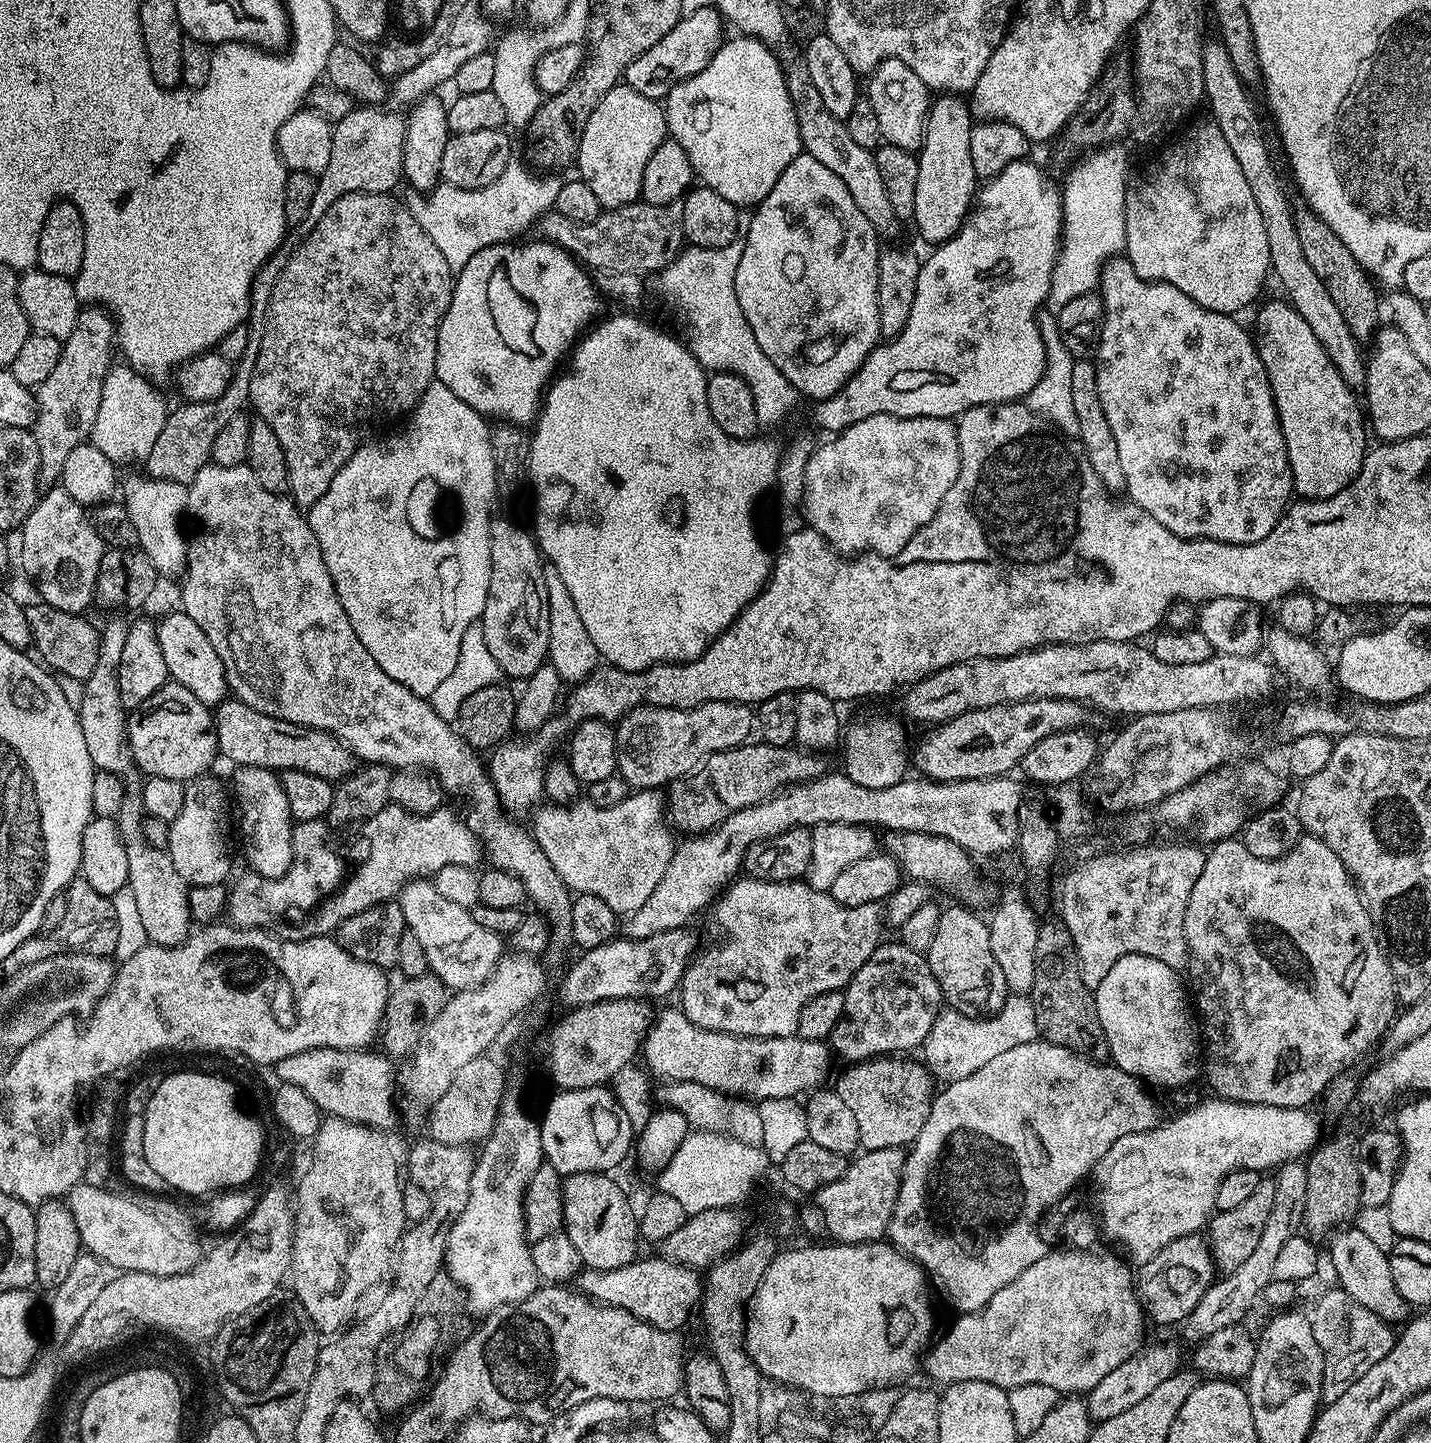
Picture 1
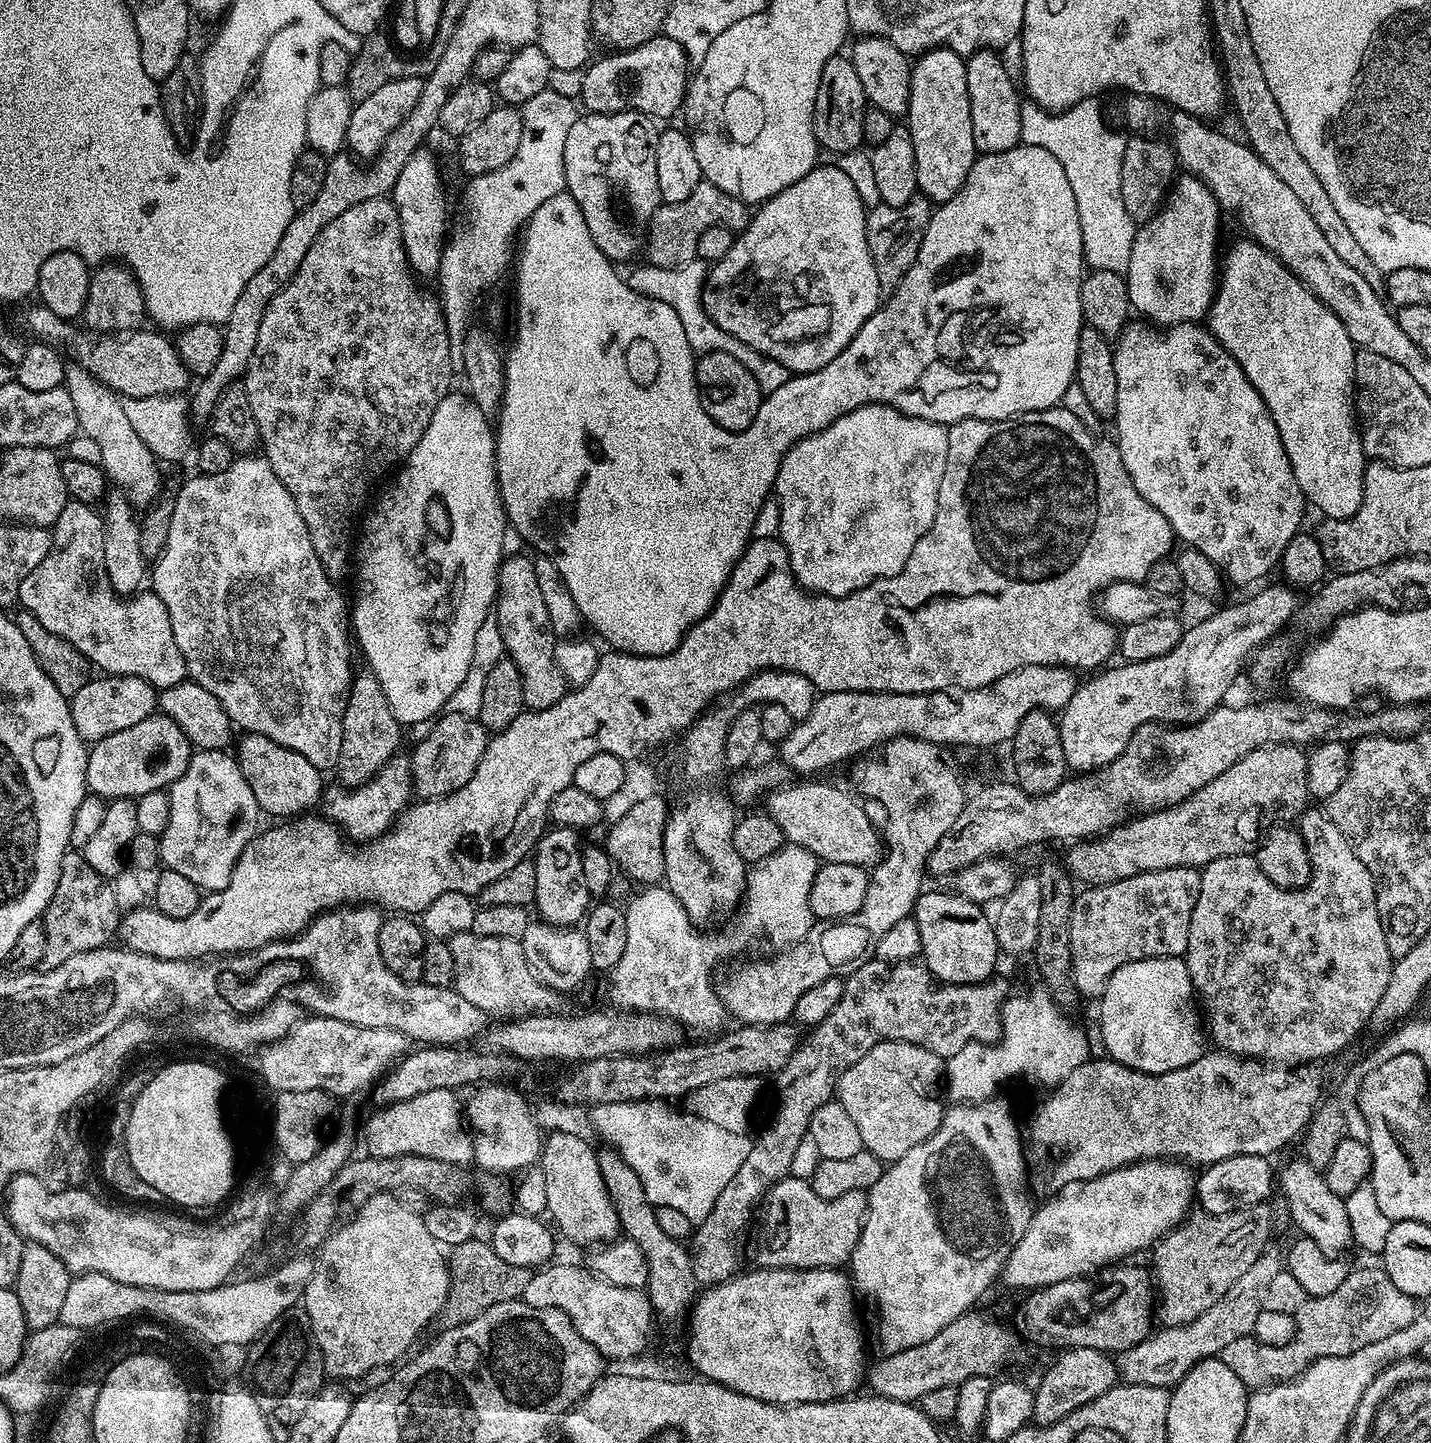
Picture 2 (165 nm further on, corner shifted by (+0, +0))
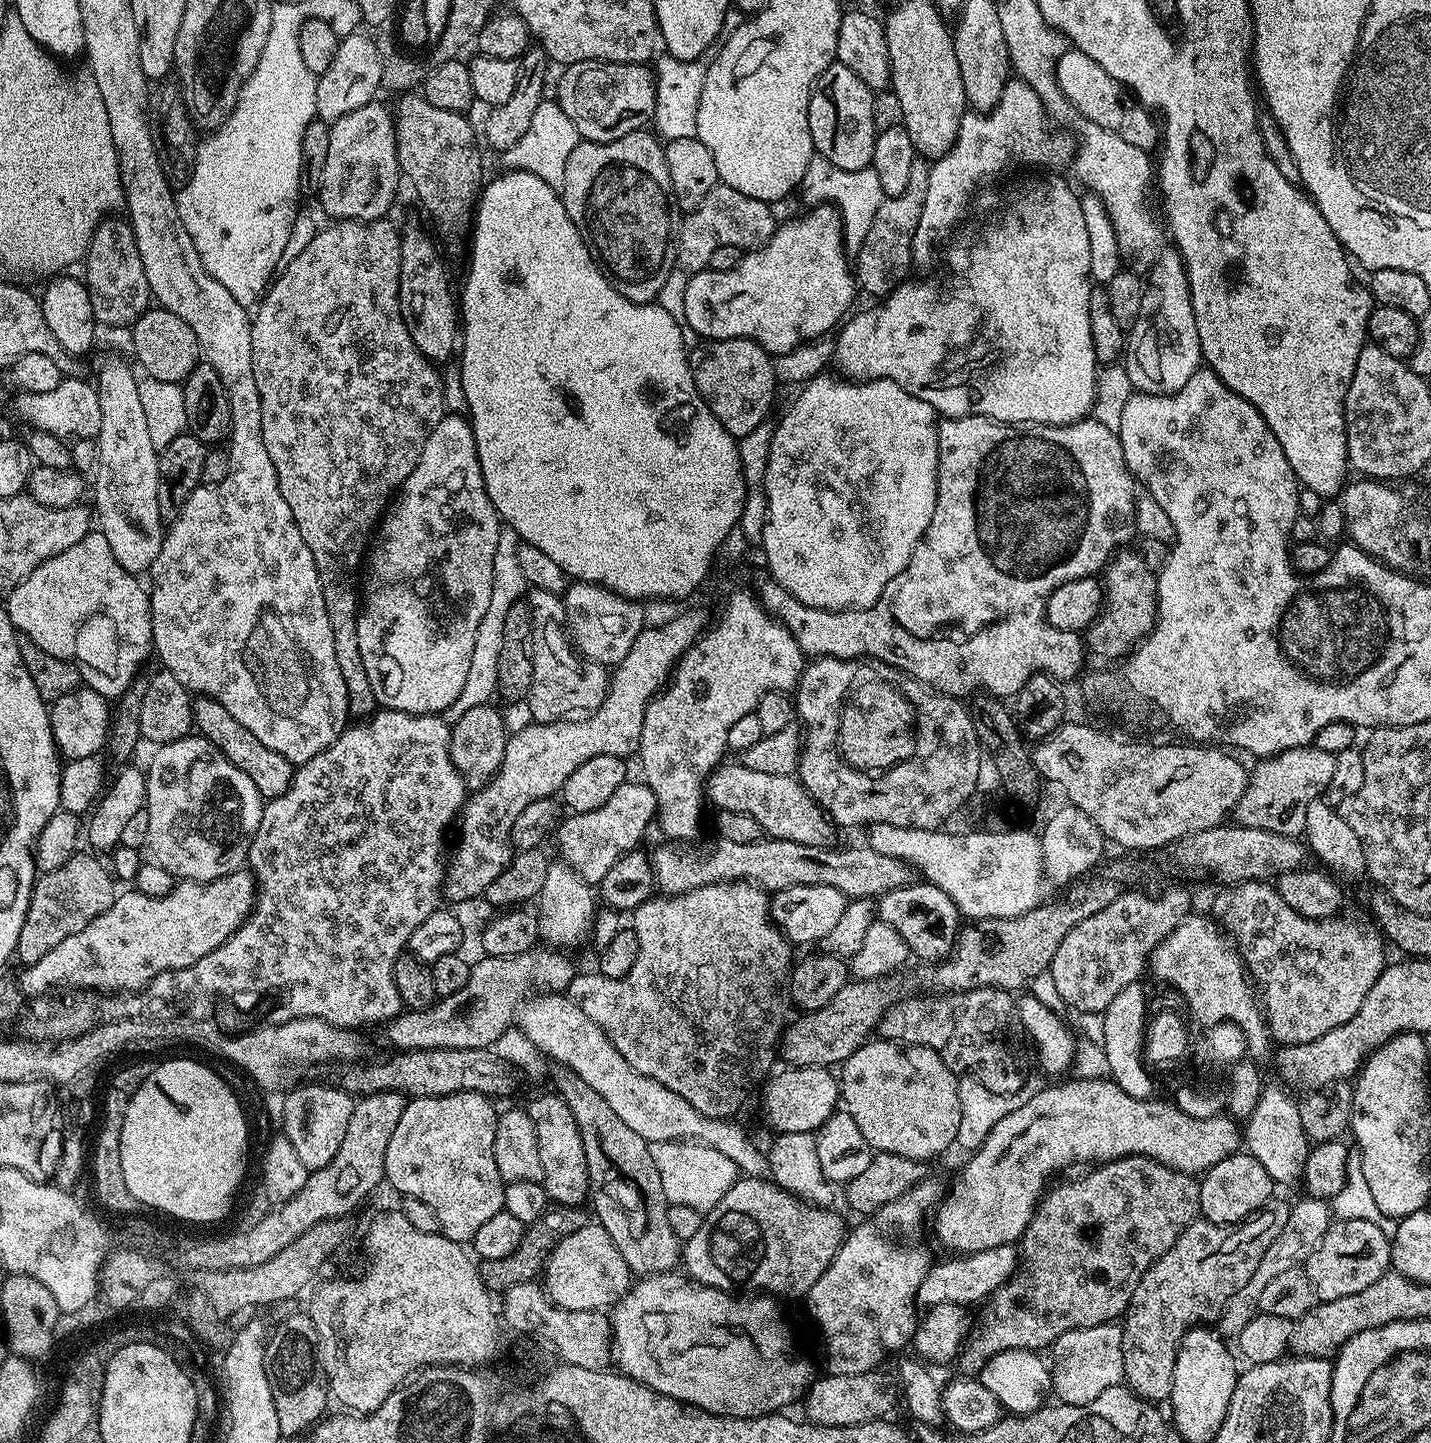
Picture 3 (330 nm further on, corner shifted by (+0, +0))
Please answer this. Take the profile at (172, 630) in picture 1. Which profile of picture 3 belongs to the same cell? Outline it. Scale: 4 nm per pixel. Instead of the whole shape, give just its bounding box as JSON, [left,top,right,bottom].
[6,530,154,698]

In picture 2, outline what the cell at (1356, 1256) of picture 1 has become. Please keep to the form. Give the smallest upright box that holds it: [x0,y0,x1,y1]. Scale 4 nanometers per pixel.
[1284,1158,1353,1256]

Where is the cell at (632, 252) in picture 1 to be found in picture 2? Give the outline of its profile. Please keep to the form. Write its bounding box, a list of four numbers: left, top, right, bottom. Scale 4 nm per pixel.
[644,179,750,269]

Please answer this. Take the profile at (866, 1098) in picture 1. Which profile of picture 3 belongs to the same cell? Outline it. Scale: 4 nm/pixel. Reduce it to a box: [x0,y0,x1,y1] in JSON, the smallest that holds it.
[838,1038,962,1162]

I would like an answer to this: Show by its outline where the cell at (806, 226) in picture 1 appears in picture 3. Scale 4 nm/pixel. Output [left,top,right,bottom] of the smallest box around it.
[683,203,858,354]

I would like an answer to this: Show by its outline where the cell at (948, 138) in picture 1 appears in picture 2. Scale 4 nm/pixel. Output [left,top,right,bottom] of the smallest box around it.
[906,48,978,205]

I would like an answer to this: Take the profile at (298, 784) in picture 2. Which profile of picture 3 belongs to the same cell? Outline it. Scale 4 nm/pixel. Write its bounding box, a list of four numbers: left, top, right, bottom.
[192,695,293,801]

